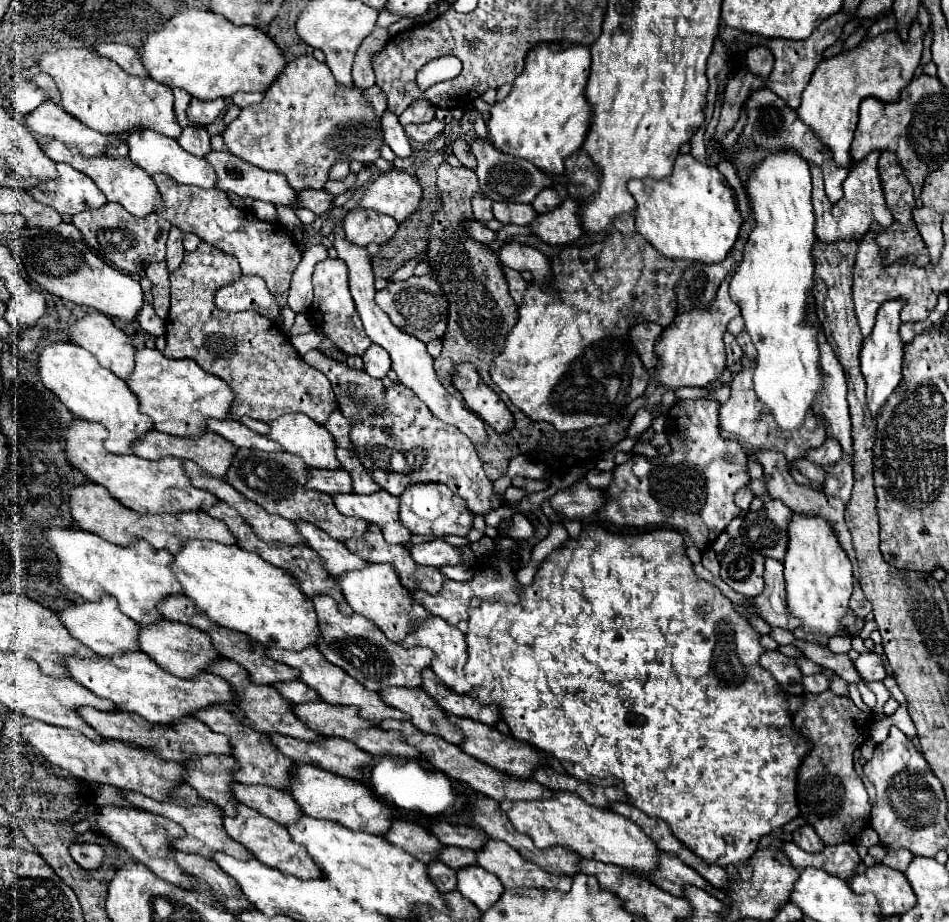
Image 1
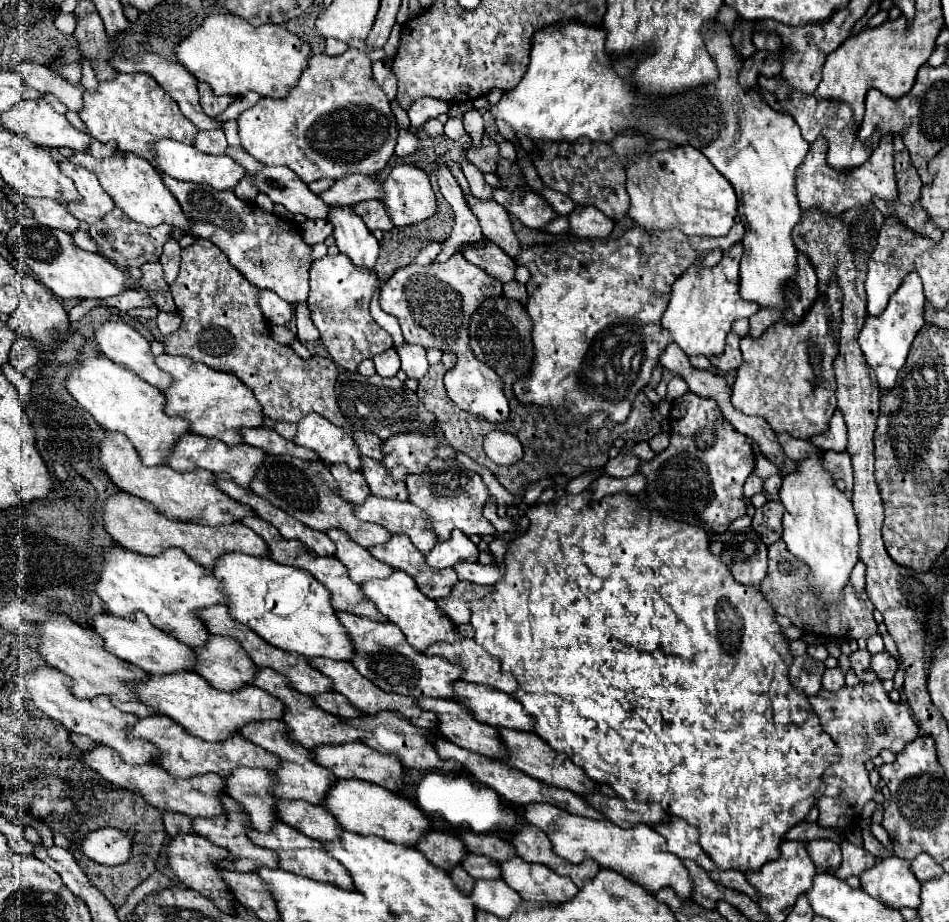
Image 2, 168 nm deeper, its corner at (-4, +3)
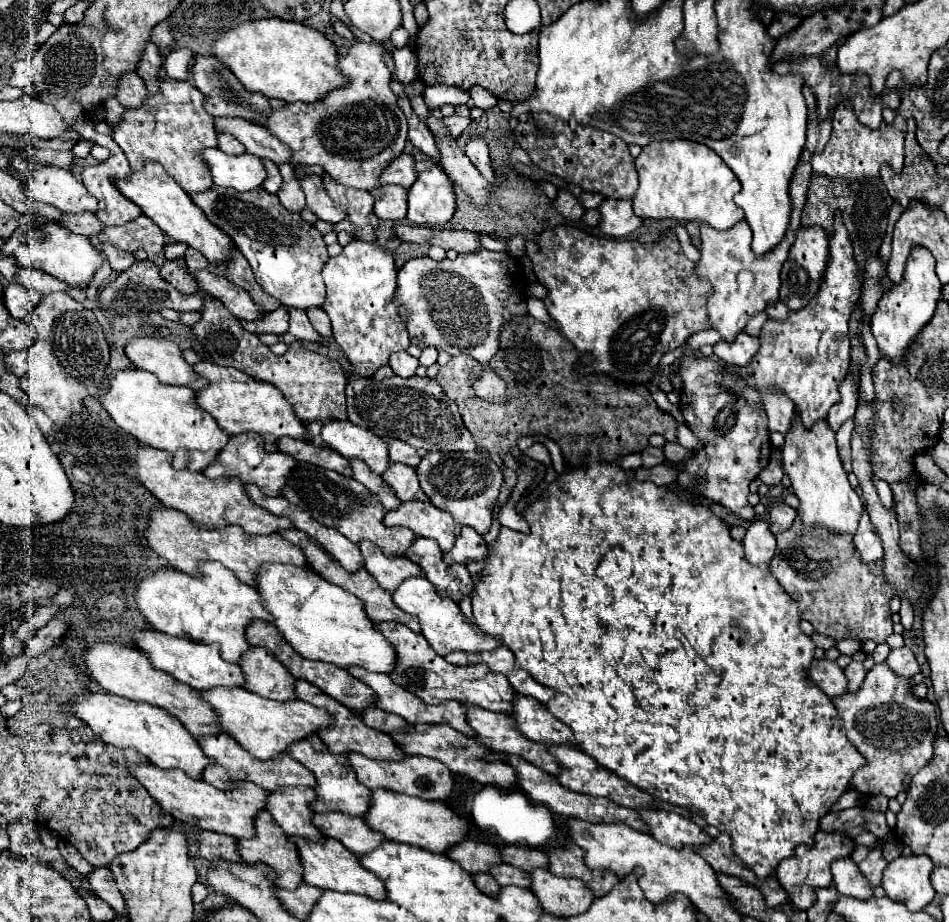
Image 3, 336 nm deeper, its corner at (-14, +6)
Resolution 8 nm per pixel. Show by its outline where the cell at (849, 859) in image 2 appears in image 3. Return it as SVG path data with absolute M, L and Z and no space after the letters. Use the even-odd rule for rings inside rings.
M876 847L876 849L872 849L872 851L868 853L868 857L866 857L858 867L860 867L862 875L870 881L870 885L876 887L876 885L880 885L882 871L884 871L886 863L888 863L888 861L882 857L882 847Z

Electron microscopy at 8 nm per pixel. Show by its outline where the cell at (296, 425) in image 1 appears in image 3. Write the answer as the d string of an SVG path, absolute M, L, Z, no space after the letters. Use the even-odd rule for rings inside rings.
M328 421L322 425L322 441L344 455L346 459L364 461L374 473L382 475L388 467L388 445L364 427L356 427L350 421Z

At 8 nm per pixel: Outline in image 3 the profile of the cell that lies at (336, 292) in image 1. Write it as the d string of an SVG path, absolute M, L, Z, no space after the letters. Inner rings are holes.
M354 239L338 257L328 259L322 269L322 279L326 283L326 301L322 309L332 321L332 337L358 375L370 377L378 367L388 363L390 353L410 345L406 325L394 301L396 265L390 251Z

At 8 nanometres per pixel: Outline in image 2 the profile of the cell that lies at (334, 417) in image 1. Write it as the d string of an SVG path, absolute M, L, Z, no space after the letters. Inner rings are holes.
M354 432L354 438L356 438L356 444L362 452L362 456L368 456L368 458L374 458L374 460L382 460L384 452L382 452L382 440L374 434L364 434L364 432Z

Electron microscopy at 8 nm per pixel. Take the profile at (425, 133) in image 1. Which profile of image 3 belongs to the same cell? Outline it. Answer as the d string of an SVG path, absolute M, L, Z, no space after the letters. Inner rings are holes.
M452 115L452 117L444 117L444 125L448 125L448 131L452 137L460 137L460 133L470 125L470 121L466 117Z

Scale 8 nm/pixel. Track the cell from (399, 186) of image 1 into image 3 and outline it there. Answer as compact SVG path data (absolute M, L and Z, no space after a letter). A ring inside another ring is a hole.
M430 159L416 161L416 183L408 189L408 219L414 225L444 225L456 207L452 183Z

